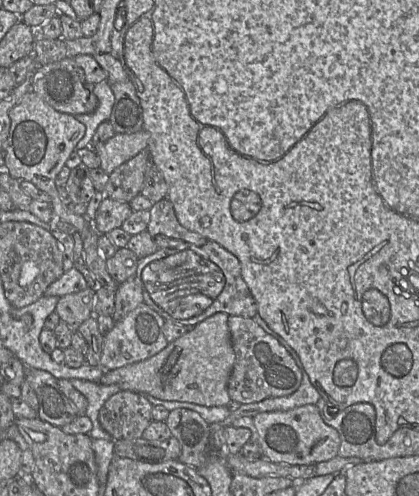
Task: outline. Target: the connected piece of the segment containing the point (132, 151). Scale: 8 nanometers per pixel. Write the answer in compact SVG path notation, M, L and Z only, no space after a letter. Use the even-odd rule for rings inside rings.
M143 129L131 134L116 133L94 150L99 156L100 168L110 175L120 165L146 150L148 144L149 133Z

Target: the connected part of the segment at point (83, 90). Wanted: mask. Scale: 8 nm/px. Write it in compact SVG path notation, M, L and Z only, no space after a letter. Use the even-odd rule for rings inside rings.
M74 57L39 65L32 75L31 90L54 109L71 115L92 113L96 110L98 99L93 87L94 84L86 82L84 71L75 63Z

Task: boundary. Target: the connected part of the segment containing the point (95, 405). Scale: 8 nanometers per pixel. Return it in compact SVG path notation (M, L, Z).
M70 379L71 384L83 394L87 401L88 406L85 415L92 422L92 431L90 437L95 439L111 439L111 436L105 432L99 422L99 412L105 402L121 391L121 388L117 385L102 385L100 382L92 382L82 379Z

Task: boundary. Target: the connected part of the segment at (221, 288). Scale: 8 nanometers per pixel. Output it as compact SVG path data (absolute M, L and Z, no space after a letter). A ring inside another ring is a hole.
M214 241L202 246L180 243L176 248L159 248L139 259L135 281L142 289L144 303L174 324L195 326L218 312L249 318L258 313L257 302L241 275L240 261Z

